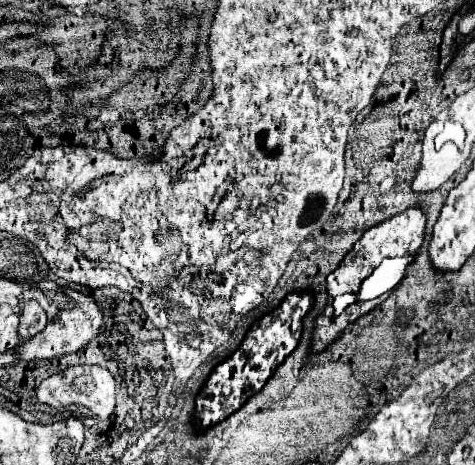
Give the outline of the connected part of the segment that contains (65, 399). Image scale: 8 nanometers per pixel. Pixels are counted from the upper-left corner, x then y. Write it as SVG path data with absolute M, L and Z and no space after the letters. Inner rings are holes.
M74 365L64 371L58 371L50 377L46 377L40 387L36 389L36 395L46 395L46 400L38 400L50 407L64 407L64 405L84 405L92 409L94 415L100 419L108 419L114 413L114 377L106 367L100 365Z

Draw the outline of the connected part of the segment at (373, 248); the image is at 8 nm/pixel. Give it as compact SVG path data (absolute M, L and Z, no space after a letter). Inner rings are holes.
M412 205L406 211L390 217L388 221L382 221L370 229L364 231L362 239L350 249L350 253L342 259L338 269L330 273L328 277L328 297L336 299L342 293L354 291L362 279L366 279L374 267L380 265L384 257L396 257L396 255L408 255L416 253L424 241L424 231L426 231L426 213L420 205Z

